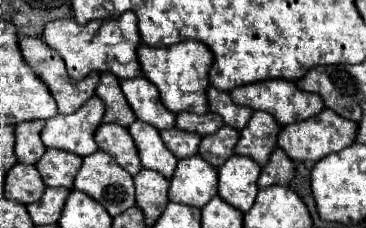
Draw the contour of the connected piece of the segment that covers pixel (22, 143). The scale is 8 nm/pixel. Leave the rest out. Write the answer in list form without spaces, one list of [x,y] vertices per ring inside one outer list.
[[[44,120],[22,122],[16,126],[16,156],[20,164],[36,164],[46,152],[46,146],[40,140]]]

